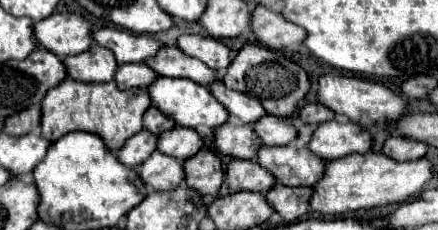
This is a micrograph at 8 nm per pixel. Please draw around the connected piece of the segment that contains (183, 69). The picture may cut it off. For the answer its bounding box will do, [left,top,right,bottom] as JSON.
[144,47,214,85]

